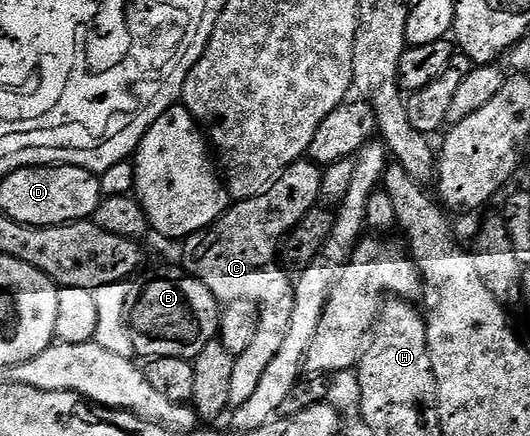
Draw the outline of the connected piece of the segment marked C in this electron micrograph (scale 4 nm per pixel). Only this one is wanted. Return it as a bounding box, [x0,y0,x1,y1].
[181,158,323,408]

